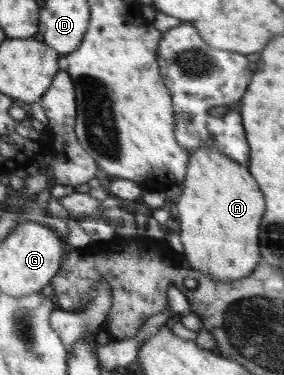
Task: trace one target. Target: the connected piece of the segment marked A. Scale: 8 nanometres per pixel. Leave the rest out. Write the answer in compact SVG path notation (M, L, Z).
M204 145L191 152L183 184L184 189L177 203L180 216L176 224L180 228L179 234L184 249L182 260L190 262L190 269L226 282L247 277L254 272L260 260L258 226L264 214L264 196L246 167L218 149Z

